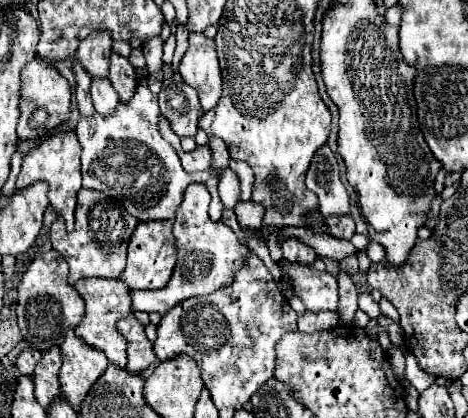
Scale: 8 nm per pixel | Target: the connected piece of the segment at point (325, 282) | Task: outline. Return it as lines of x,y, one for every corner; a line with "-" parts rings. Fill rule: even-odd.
287,260
279,262
291,276
295,284
297,296
303,300
307,310
321,312
331,310
337,312
339,308
339,292
337,292
337,278
329,272
317,272
311,266
301,264
287,264

